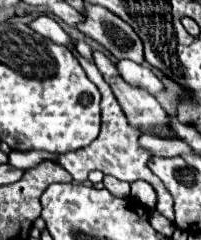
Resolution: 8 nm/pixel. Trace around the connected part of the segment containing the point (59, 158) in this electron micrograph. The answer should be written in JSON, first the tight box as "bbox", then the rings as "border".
{"bbox":[53,52,173,220],"border":[[[75,52],[75,58],[79,60],[79,64],[81,64],[83,70],[85,70],[85,74],[89,76],[89,80],[95,82],[95,86],[99,88],[99,92],[101,92],[101,96],[103,96],[103,98],[101,98],[101,116],[103,116],[101,134],[97,136],[97,140],[93,140],[93,144],[89,144],[89,146],[85,146],[85,148],[79,148],[77,152],[57,154],[53,162],[57,162],[59,166],[63,166],[63,168],[73,176],[75,182],[85,182],[85,180],[87,180],[87,174],[89,174],[91,170],[101,170],[103,174],[111,174],[111,176],[115,176],[115,178],[119,178],[119,180],[125,180],[125,182],[145,180],[145,182],[149,182],[149,184],[155,188],[155,192],[157,192],[157,206],[155,206],[157,212],[163,214],[163,216],[167,216],[169,220],[173,220],[173,198],[169,196],[169,192],[167,192],[167,188],[161,184],[161,180],[159,180],[159,178],[149,170],[149,166],[147,166],[147,162],[153,158],[153,154],[151,154],[149,150],[145,150],[145,148],[139,146],[139,136],[141,136],[141,132],[139,132],[137,128],[133,128],[133,126],[127,122],[127,118],[125,118],[125,114],[123,114],[119,102],[115,100],[115,96],[113,96],[113,92],[111,92],[109,84],[105,84],[103,76],[97,72],[95,64],[89,62],[87,58],[83,58],[79,52]]]}

